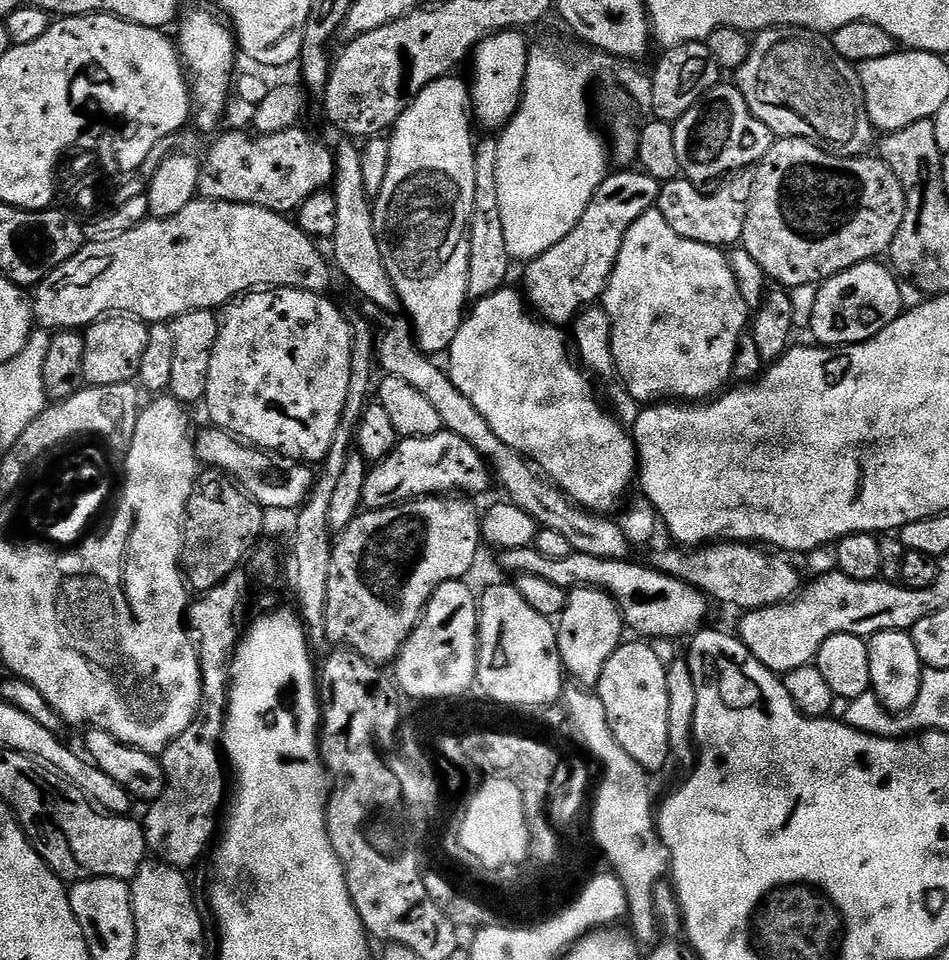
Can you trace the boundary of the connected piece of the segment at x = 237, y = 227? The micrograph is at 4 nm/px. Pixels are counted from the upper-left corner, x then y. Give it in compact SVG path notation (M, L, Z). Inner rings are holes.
M197 198L189 202L186 206L182 206L182 210L178 210L178 214L174 214L170 218L166 218L165 220L154 220L147 219L143 224L139 224L134 230L130 230L126 234L122 234L121 236L116 236L113 240L103 240L102 242L98 242L97 244L85 243L84 247L81 248L78 254L74 254L74 258L70 258L66 262L62 262L62 266L58 266L58 270L54 270L50 275L48 275L41 284L35 285L34 288L34 299L32 301L32 310L34 313L34 320L37 325L41 329L44 330L84 330L89 326L96 323L98 320L103 320L113 314L123 314L125 316L134 316L138 320L142 320L145 322L171 322L176 319L176 317L181 316L182 314L186 314L187 312L197 312L198 310L202 310L203 308L207 308L209 310L219 309L221 306L227 305L229 302L235 301L237 298L243 297L245 294L253 291L253 290L267 290L270 288L293 288L294 290L306 290L307 292L319 292L321 294L327 293L329 290L328 287L332 284L332 272L334 276L334 268L330 263L329 257L327 255L324 256L319 252L317 241L313 239L303 232L301 228L299 228L295 222L293 222L287 215L281 214L279 212L272 212L269 208L259 208L258 206L254 206L253 204L235 204L234 202L222 202L221 200L205 200L203 198Z

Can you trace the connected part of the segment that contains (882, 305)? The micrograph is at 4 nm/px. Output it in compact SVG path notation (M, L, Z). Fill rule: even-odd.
M867 260L865 264L823 281L818 287L810 325L810 333L816 339L813 341L820 346L843 346L861 344L874 338L886 330L886 326L890 326L905 307L900 287L901 281L894 275L893 269L883 268L876 260Z

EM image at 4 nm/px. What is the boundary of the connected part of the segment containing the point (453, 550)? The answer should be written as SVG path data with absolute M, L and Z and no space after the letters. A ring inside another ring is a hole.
M452 494L445 498L439 496L421 496L418 500L409 500L406 504L395 504L393 508L377 508L364 510L350 522L345 532L339 533L338 539L332 545L332 557L330 558L330 582L326 582L326 634L333 645L341 648L350 648L353 652L362 654L372 664L388 666L400 655L404 644L410 638L412 631L418 626L420 615L424 613L424 607L430 602L434 590L451 580L464 580L467 572L476 564L476 555L482 549L482 537L480 535L481 513L476 512L472 504L467 504L467 499Z

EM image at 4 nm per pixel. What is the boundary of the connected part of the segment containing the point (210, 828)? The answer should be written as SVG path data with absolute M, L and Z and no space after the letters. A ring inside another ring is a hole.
M197 719L195 724L186 729L163 752L162 763L170 777L168 789L157 800L147 805L148 813L142 816L149 853L157 861L181 870L189 870L188 868L194 867L203 858L208 843L211 840L213 843L217 835L218 821L226 804L226 796L224 800L226 760L222 755L222 740L219 735L208 736L208 732L215 730L216 724L212 720L204 719Z

